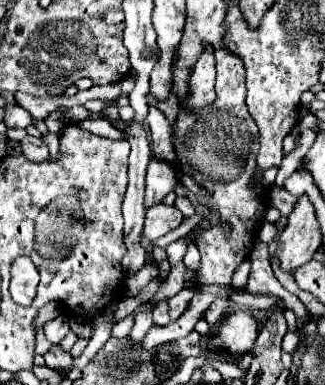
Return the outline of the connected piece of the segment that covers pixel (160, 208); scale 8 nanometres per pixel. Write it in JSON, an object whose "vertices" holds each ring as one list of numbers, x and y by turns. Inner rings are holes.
{"vertices":[[163,203,159,205,151,205,147,207,147,215,145,215,145,231,143,235,149,241,155,241,159,237,163,237,165,233,169,233,171,229,179,227,183,221,181,211,177,211,175,207,167,207]]}

